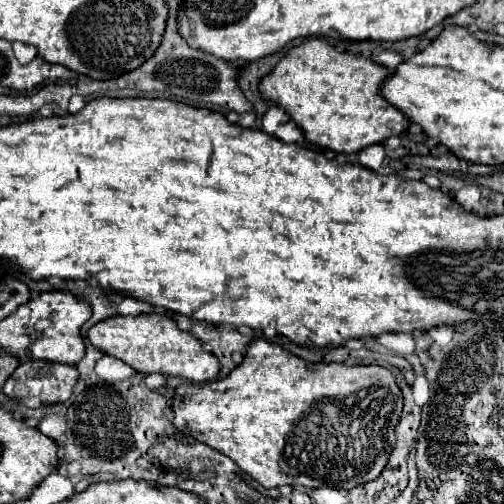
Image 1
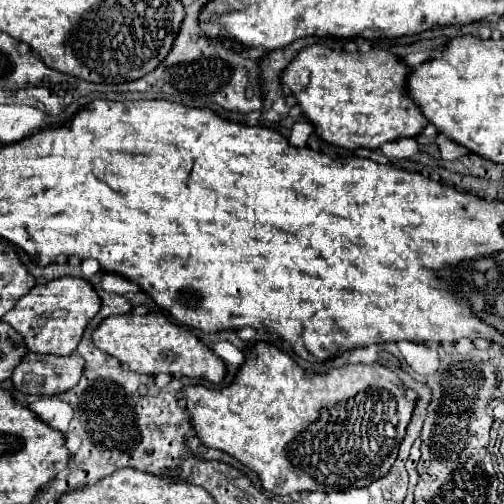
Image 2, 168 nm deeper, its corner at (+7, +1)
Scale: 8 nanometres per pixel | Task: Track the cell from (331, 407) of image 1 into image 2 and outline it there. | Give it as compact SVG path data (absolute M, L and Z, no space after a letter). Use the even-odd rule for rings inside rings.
M258 341L254 343L254 347L248 351L246 361L242 363L242 367L238 369L234 381L222 389L208 389L204 385L186 385L182 387L184 393L184 401L186 401L186 411L190 413L190 425L196 433L196 437L212 449L220 449L228 455L232 455L234 459L238 459L242 465L246 465L248 469L252 469L254 473L258 473L262 487L266 491L272 491L274 495L290 495L294 491L302 493L302 491L342 491L342 489L352 489L352 487L368 487L370 483L374 483L376 479L384 477L388 473L388 469L394 465L396 455L398 455L398 447L404 439L406 433L406 425L410 421L412 409L416 405L416 393L412 389L408 389L406 385L402 385L402 381L398 379L396 373L392 373L388 367L380 365L380 363L372 363L372 365L342 365L342 367L332 367L326 373L306 373L294 359L290 359L290 355L282 353L278 347L274 347L272 343L266 341Z

